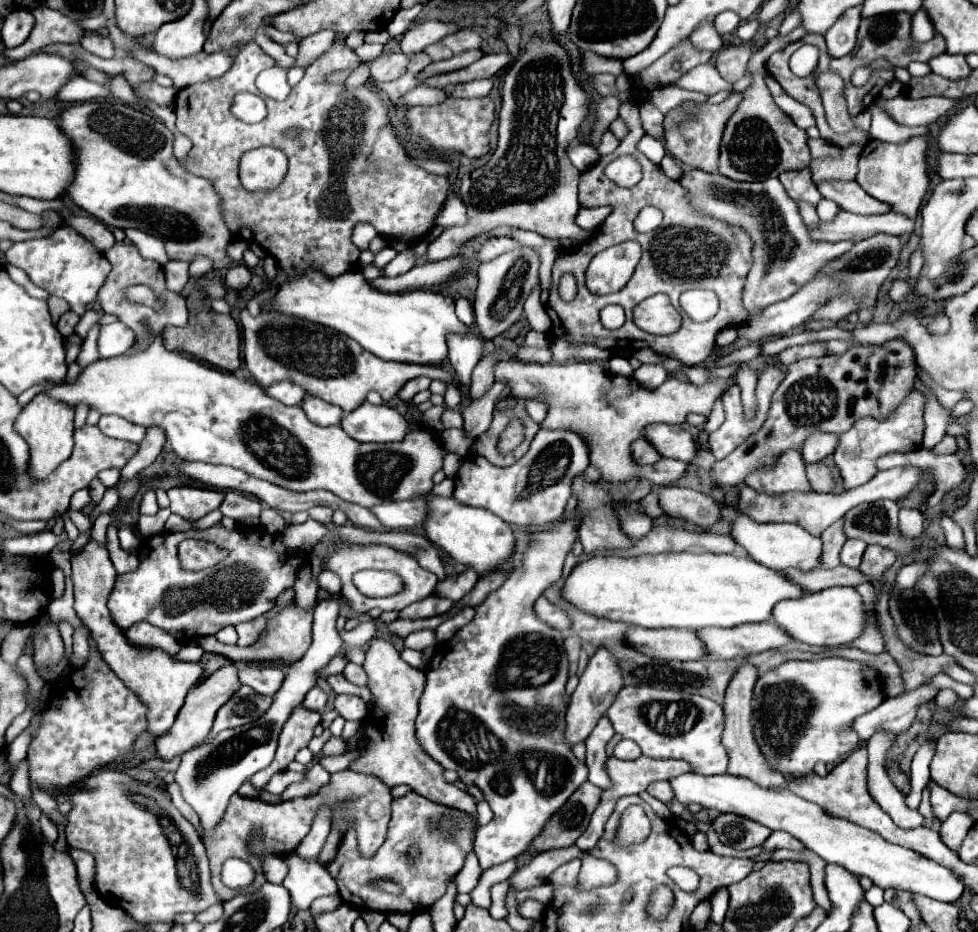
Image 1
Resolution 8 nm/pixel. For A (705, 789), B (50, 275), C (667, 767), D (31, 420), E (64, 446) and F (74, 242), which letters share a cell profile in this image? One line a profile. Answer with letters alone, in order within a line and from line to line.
A
B F
C
D E

